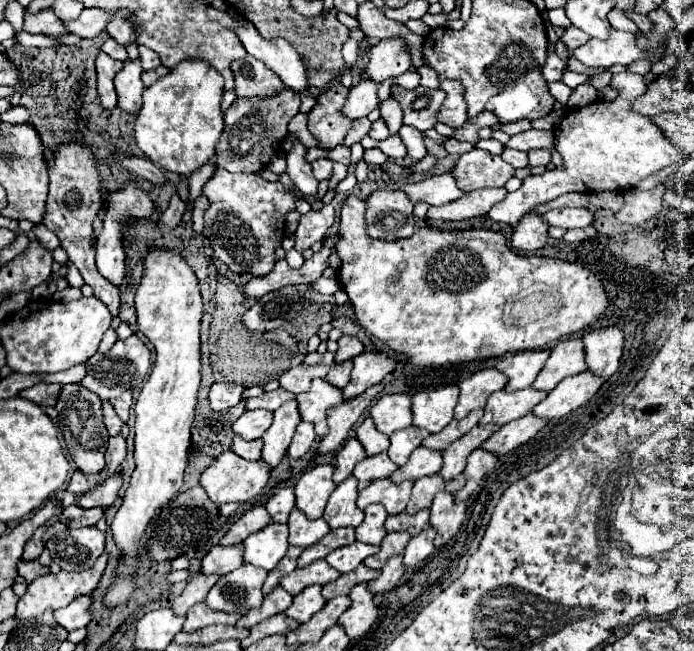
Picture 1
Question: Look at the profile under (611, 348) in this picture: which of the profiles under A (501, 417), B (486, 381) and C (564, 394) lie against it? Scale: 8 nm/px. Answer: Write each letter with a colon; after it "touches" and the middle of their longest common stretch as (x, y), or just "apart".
A: apart
B: apart
C: touches (594, 374)

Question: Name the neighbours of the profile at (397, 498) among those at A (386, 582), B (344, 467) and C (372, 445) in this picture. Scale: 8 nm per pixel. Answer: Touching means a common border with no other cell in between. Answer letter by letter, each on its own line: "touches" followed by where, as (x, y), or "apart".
A: apart
B: apart
C: apart

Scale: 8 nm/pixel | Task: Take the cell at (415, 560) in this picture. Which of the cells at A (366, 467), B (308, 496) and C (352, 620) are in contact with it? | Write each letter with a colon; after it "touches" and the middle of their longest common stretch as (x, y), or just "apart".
A: apart
B: apart
C: apart

